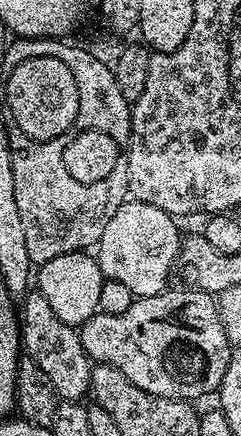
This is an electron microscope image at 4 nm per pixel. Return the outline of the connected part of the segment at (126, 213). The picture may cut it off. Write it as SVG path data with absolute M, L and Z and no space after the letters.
M125 200L122 208L110 216L110 224L102 231L100 241L94 247L94 257L100 271L105 278L119 280L130 288L130 292L136 298L149 298L155 294L160 294L169 285L168 273L174 270L176 258L180 255L180 244L182 233L176 227L177 219L171 214L167 214L162 208L154 208L154 204L137 202L135 200Z

